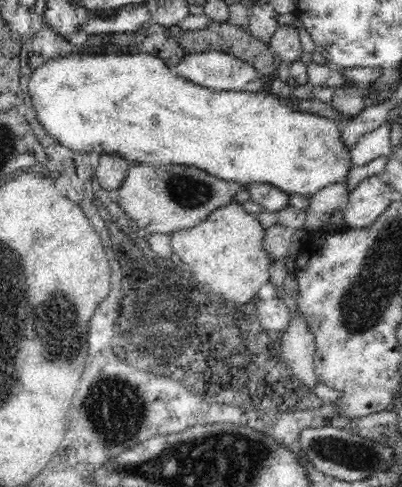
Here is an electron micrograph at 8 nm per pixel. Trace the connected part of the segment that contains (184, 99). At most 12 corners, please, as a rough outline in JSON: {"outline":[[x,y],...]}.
{"outline":[[149,53],[32,71],[80,154],[310,197],[352,169],[333,119],[212,91]]}

